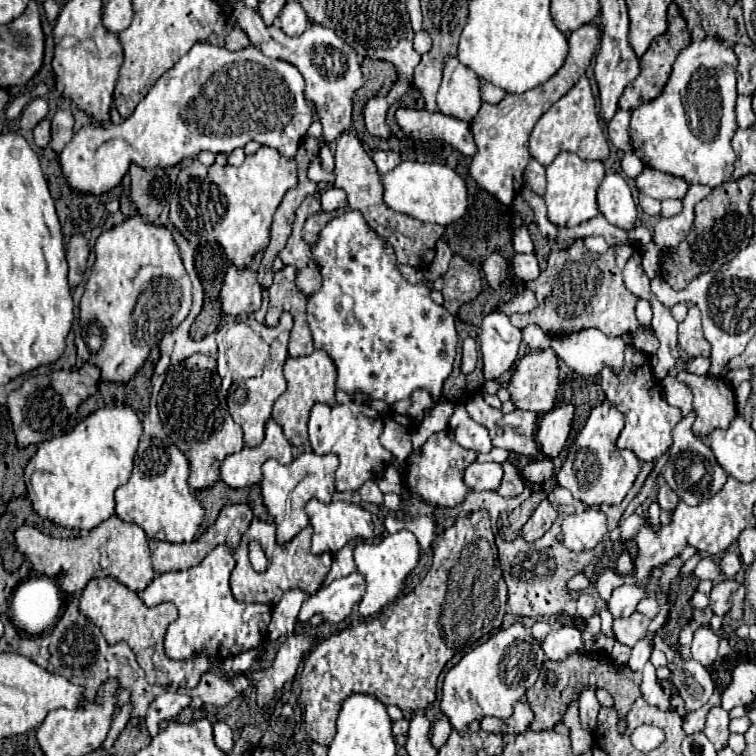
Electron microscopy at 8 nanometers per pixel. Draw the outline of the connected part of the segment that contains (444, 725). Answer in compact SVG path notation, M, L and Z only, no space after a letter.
M442 716L442 718L440 718L440 720L438 720L434 726L432 726L430 744L432 744L436 750L440 750L440 748L446 744L446 740L448 740L450 732L452 732L452 726L450 726L448 718L446 718L446 716Z

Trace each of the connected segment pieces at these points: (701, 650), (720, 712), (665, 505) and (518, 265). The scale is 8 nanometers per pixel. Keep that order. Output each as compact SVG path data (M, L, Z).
M700 626L694 632L692 658L698 660L702 666L712 666L716 656L718 656L718 636L710 628Z
M712 706L706 714L706 726L704 726L704 734L708 736L708 740L712 742L712 746L720 752L722 748L726 748L728 744L728 712L720 706Z
M664 484L664 486L660 486L660 490L658 490L658 502L660 502L660 508L662 510L666 510L666 512L674 512L674 508L678 506L678 496L674 494L674 490L668 486L668 484Z
M514 254L512 268L514 268L516 278L520 278L524 282L538 278L538 262L536 262L534 254Z

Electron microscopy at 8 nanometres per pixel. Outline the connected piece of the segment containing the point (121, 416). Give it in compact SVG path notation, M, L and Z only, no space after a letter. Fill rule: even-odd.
M104 406L90 414L86 420L82 420L70 434L40 444L36 456L28 462L24 472L24 482L34 512L42 518L52 520L58 526L78 530L92 530L100 522L108 520L114 514L116 488L126 484L126 480L132 474L140 434L142 424L138 420L138 414L130 406Z

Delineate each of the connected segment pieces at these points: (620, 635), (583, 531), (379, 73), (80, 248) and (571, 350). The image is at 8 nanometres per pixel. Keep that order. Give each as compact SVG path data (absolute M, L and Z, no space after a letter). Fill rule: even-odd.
M634 612L630 618L616 618L614 620L616 640L632 648L638 640L644 638L648 624L650 624L650 618L646 618L640 612Z
M598 508L566 516L562 522L562 544L572 552L592 550L608 532L606 516Z
M362 60L362 74L364 74L364 86L356 92L354 96L354 114L352 114L352 124L354 130L358 134L358 138L366 144L376 148L378 144L374 144L374 138L366 132L364 128L364 118L362 118L362 110L366 100L370 100L372 96L380 96L380 94L388 94L390 88L396 82L396 70L390 62L384 60Z
M72 236L66 248L66 258L68 258L68 282L70 288L76 288L82 282L82 274L86 270L86 260L88 260L88 242L84 236Z
M584 328L582 332L572 332L570 336L552 338L550 346L578 376L592 378L592 376L598 376L602 372L602 368L610 368L618 376L618 372L622 372L624 352L626 352L628 344L632 344L632 334L610 338L604 332L600 332L598 328Z

